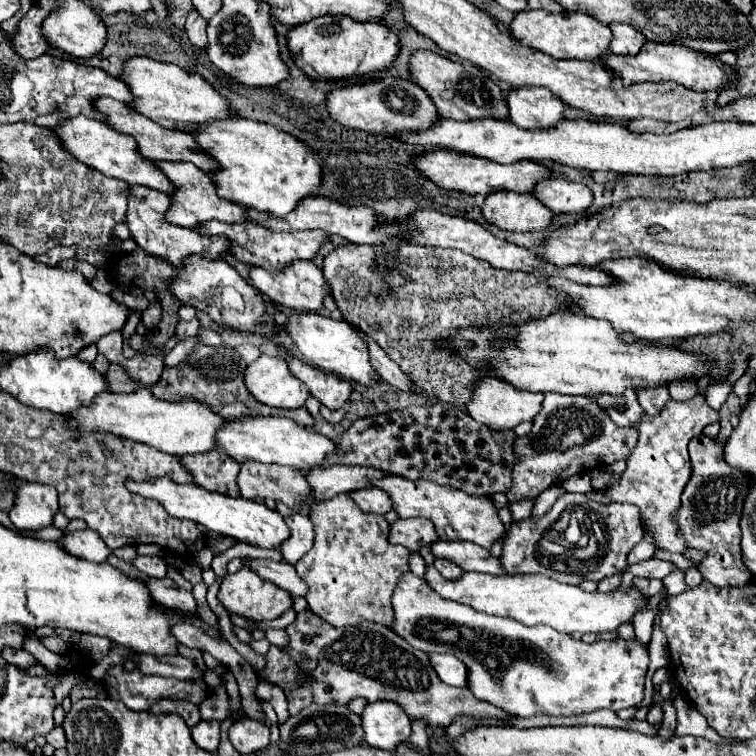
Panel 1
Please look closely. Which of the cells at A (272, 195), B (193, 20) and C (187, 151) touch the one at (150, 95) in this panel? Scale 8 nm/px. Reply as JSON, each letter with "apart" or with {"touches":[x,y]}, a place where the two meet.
{"A":{"touches":[209,121]},"B":"apart","C":{"touches":[154,121]}}

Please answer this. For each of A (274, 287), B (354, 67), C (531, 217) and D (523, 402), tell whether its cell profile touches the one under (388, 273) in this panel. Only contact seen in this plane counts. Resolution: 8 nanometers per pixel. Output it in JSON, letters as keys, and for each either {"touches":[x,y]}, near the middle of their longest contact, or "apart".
{"A":{"touches":[325,280]},"B":"apart","C":"apart","D":{"touches":[472,390]}}

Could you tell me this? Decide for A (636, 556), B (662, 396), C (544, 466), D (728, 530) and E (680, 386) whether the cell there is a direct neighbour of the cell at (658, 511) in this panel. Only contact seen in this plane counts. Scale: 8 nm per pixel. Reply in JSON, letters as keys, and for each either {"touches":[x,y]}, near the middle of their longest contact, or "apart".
{"A":{"touches":[654,538]},"B":{"touches":[659,411]},"C":{"touches":[634,444]},"D":{"touches":[683,492]},"E":{"touches":[683,401]}}

